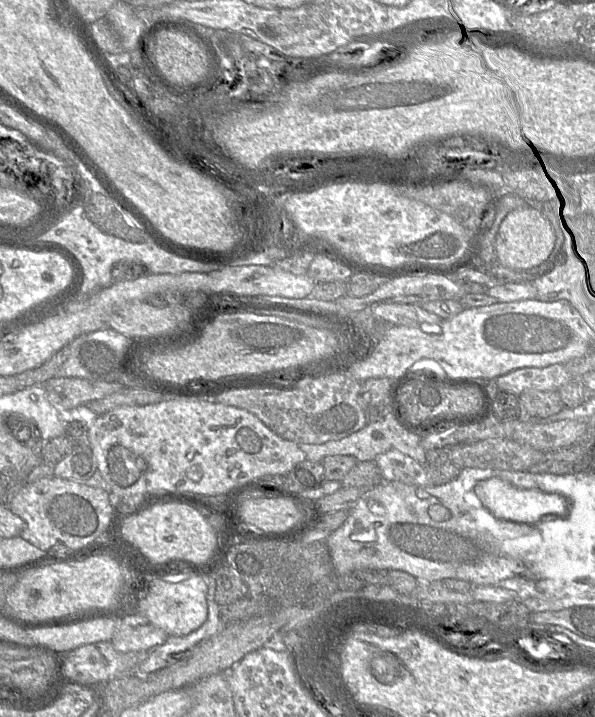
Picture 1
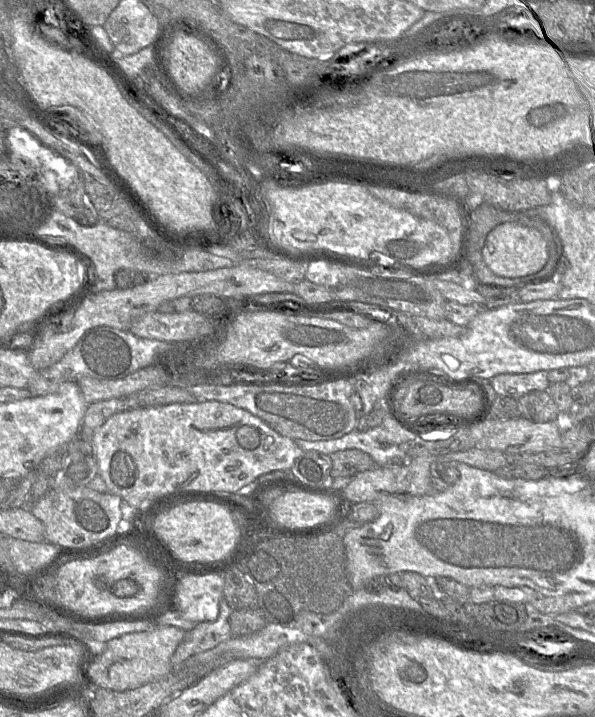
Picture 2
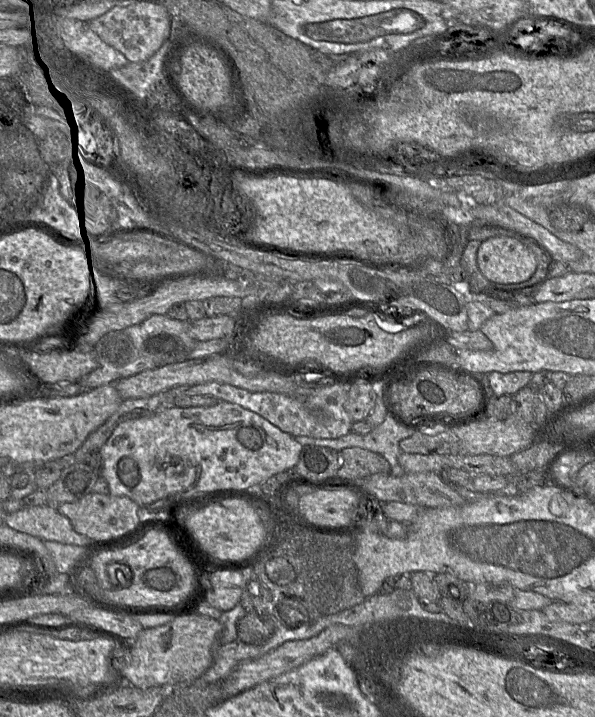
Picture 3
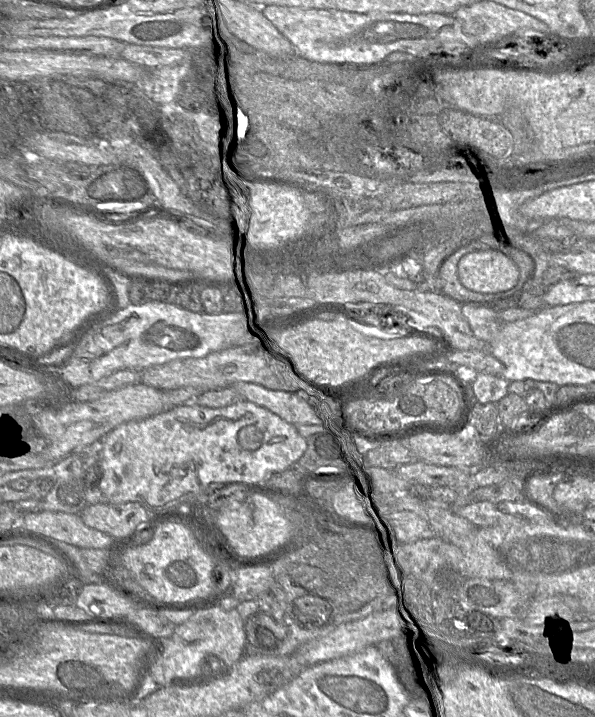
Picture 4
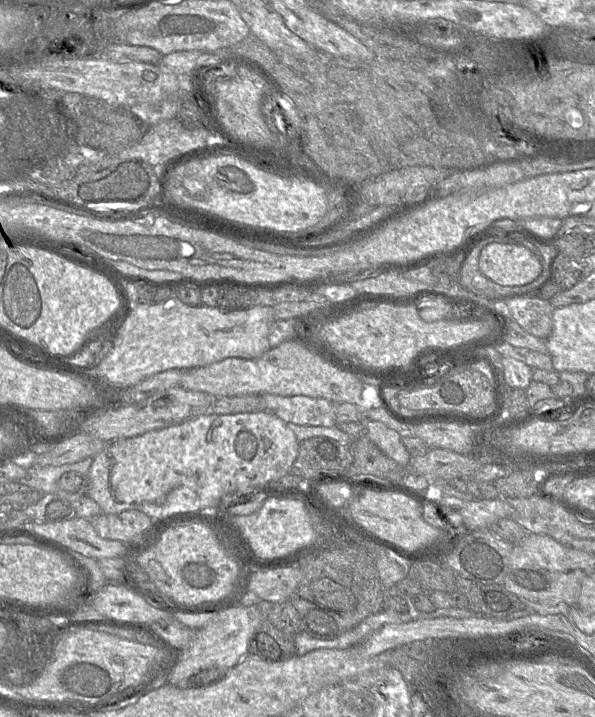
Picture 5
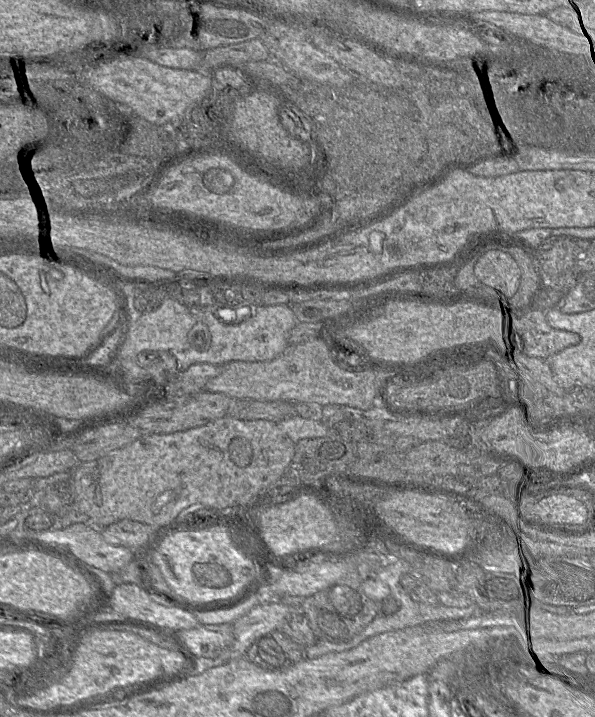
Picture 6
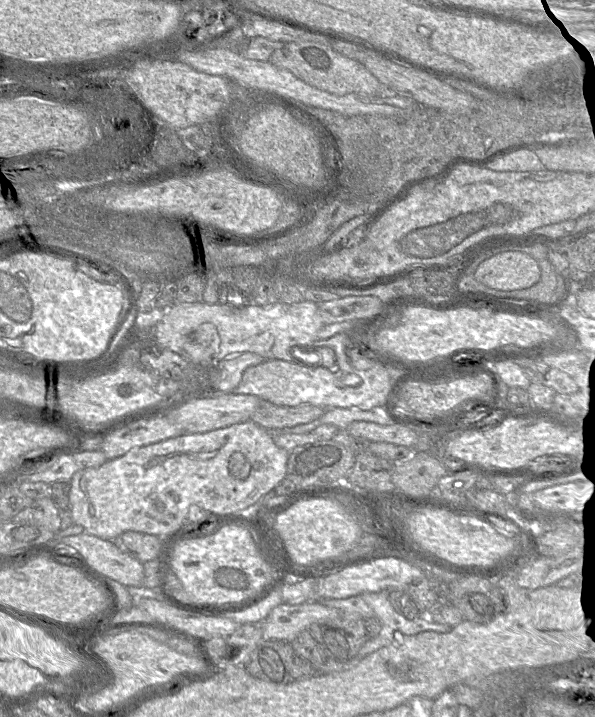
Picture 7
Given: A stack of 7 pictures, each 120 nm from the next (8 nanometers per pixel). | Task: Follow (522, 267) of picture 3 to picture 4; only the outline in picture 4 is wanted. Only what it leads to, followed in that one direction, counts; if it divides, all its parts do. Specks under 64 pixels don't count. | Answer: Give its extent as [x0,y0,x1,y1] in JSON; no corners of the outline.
[458,250,520,294]

